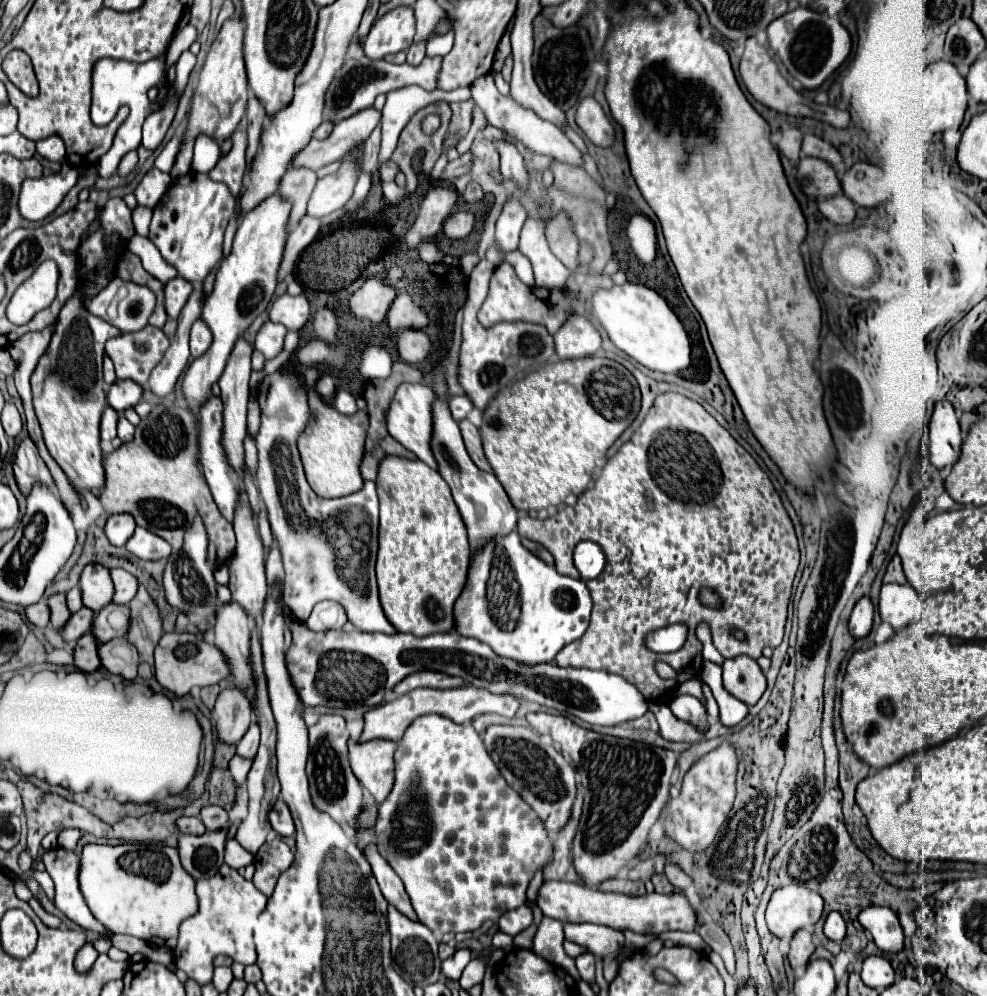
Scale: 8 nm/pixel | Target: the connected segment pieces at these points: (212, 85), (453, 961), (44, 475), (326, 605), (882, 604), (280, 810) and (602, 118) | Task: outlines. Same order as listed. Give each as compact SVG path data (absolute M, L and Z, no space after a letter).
M239 16L227 18L223 22L215 42L211 44L211 50L205 58L205 64L199 74L199 82L197 82L197 88L193 94L183 146L177 156L175 168L171 172L173 180L181 178L183 174L187 174L191 170L189 164L191 164L191 156L193 156L193 140L197 134L203 132L203 134L215 138L217 142L221 142L235 132L239 120L245 115L249 99L249 86L247 76L245 76L245 62L243 62L243 32L245 32L243 18L239 18Z
M459 948L451 958L447 958L443 964L441 964L441 974L451 978L451 980L459 980L463 968L469 964L471 960L471 950L469 948Z
M25 438L17 452L15 452L15 460L13 460L13 472L15 472L15 480L19 484L19 490L27 496L33 488L35 482L43 482L49 488L55 488L53 478L45 466L45 462L41 460L35 444L31 442L31 438Z
M319 602L305 624L315 632L327 632L327 630L341 630L345 622L347 612L343 612L343 606L339 606L337 602Z
M883 584L881 598L879 598L879 614L881 614L881 620L889 622L895 630L905 628L907 624L913 621L921 621L923 611L920 613L920 618L914 620L917 604L919 604L919 596L917 596L915 588L911 588L911 584Z
M283 800L275 802L273 810L269 812L269 822L271 822L271 828L283 838L289 838L295 834L295 824L293 824L291 812Z
M583 98L575 110L575 122L581 132L587 136L589 142L597 146L611 146L613 144L613 122L603 112L599 102L593 98Z

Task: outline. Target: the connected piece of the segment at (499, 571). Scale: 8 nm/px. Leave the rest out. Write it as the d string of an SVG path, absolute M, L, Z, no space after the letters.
M517 532L491 540L471 562L467 592L455 604L457 632L489 644L499 656L517 662L551 662L569 642L583 636L589 626L591 596L583 580L559 574L529 552Z

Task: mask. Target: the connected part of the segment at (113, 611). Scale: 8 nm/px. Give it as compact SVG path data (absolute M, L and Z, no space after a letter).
M109 604L101 612L95 614L93 620L93 634L99 642L109 642L113 638L123 638L127 636L127 604Z

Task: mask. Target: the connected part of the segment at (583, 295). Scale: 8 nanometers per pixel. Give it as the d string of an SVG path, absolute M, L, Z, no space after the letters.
M501 264L501 266L493 272L493 276L491 276L489 294L487 294L487 298L485 298L483 306L481 306L481 310L477 312L477 320L483 322L485 326L495 326L495 324L499 324L499 322L535 322L535 324L547 326L549 332L555 332L571 314L575 314L575 312L577 312L577 314L589 314L589 308L587 308L585 300L587 300L587 296L591 294L593 286L597 286L597 284L603 286L603 288L607 288L607 286L611 286L611 280L609 280L607 276L587 280L587 282L581 286L581 290L579 290L579 298L577 298L577 300L567 298L563 292L555 292L555 296L559 298L559 308L551 308L551 306L547 304L547 302L549 302L549 296L547 296L545 292L523 284L523 282L517 278L517 274L515 274L515 270L513 270L511 264Z

